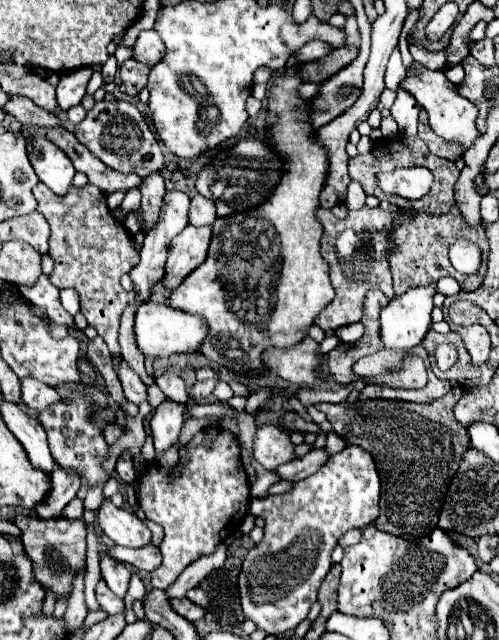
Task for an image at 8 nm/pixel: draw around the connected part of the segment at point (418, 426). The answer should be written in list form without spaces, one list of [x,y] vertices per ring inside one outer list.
[[[462,388],[430,404],[410,404],[400,400],[364,400],[340,404],[316,404],[348,444],[366,448],[378,466],[382,480],[380,516],[376,526],[404,540],[420,540],[438,526],[440,508],[446,490],[458,470],[462,454],[468,448],[468,430],[454,420],[454,404]]]

